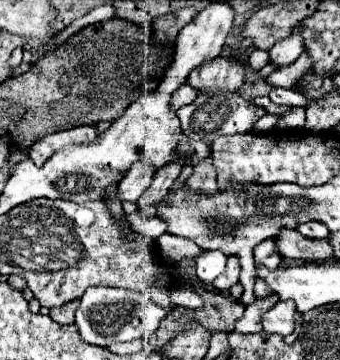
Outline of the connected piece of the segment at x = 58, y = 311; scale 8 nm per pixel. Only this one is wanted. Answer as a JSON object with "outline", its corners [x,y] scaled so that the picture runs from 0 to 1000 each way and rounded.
{"outline":[[[212,836],[212,842],[194,842],[182,853],[165,853],[147,864],[147,881],[165,892],[165,897],[218,897],[218,864],[229,853],[229,836]]]}

